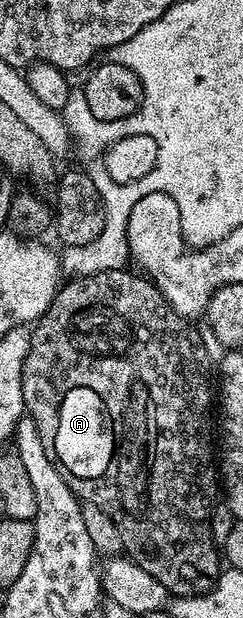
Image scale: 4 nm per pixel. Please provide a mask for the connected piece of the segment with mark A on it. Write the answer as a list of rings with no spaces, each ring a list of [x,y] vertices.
[[[117,269],[81,275],[65,282],[56,292],[56,298],[49,305],[47,313],[38,320],[32,331],[32,344],[22,369],[24,409],[34,421],[46,453],[58,464],[72,492],[96,505],[112,519],[121,537],[123,550],[130,558],[146,569],[146,573],[150,573],[150,577],[157,579],[163,587],[176,593],[200,593],[213,586],[222,570],[222,559],[218,554],[218,545],[212,540],[210,522],[216,479],[218,483],[218,459],[212,456],[214,363],[206,353],[206,345],[202,345],[199,330],[195,326],[192,328],[193,324],[169,305],[155,283],[141,274],[135,274],[131,275],[128,269]]]

